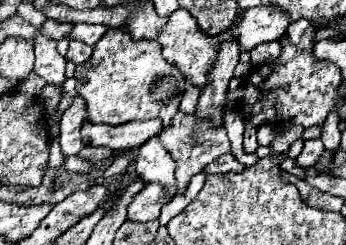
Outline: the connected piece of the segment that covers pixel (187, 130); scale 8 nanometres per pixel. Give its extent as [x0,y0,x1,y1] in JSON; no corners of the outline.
[157,112,231,192]

